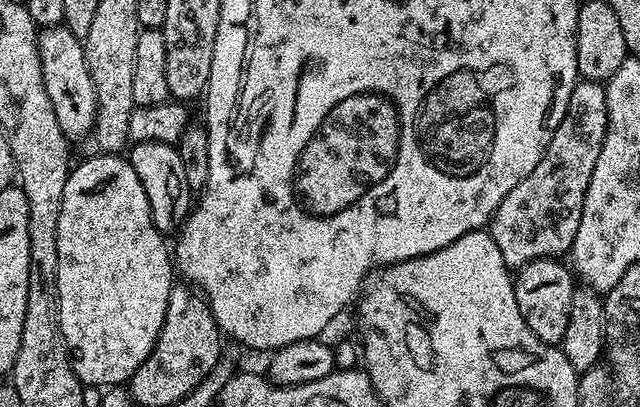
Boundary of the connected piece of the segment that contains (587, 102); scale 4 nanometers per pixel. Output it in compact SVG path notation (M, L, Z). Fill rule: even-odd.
M578 81L569 96L569 108L557 124L557 132L553 132L553 140L549 140L549 148L545 156L541 156L541 164L501 200L497 212L489 223L489 232L497 248L501 248L501 256L505 256L508 268L518 268L538 258L559 258L570 251L573 240L577 236L577 224L581 224L581 208L585 204L585 192L589 188L589 180L593 176L593 164L597 164L597 156L601 156L601 144L605 144L607 131L607 91L604 83Z

